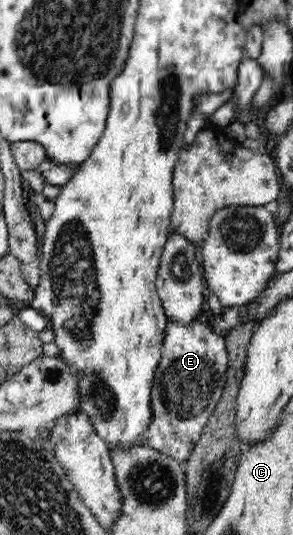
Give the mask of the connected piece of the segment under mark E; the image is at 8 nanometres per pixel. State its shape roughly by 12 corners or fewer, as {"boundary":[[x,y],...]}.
{"boundary":[[167,319],[146,446],[190,457],[226,387],[209,325]]}

